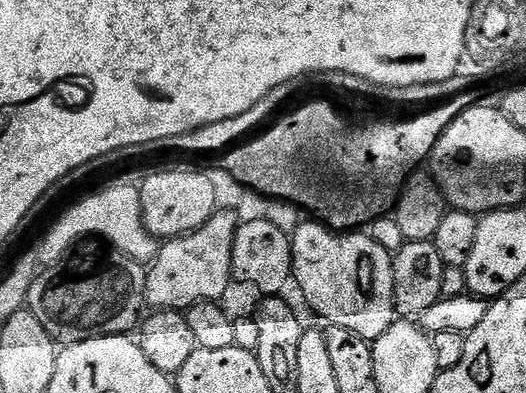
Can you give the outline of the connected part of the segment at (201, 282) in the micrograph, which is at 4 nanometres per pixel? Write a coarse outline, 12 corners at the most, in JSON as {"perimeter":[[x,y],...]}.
{"perimeter":[[217,211],[147,266],[153,310],[223,302],[238,217]]}

